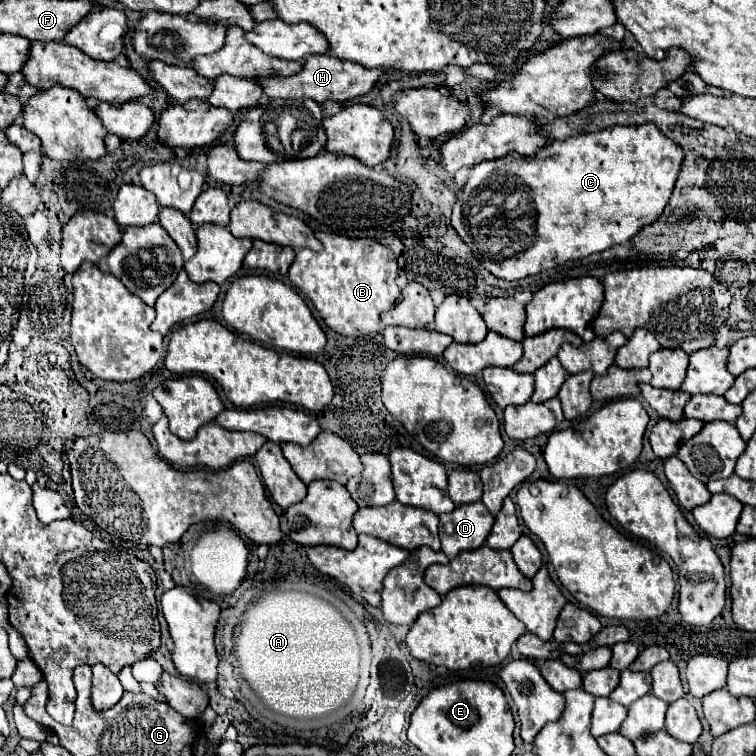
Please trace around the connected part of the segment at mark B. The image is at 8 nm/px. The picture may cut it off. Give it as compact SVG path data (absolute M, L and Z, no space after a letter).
M317 233L317 239L323 243L323 251L321 251L321 253L313 253L313 251L309 251L309 249L301 249L301 251L297 253L291 269L289 269L289 279L291 279L291 283L293 283L297 289L301 289L301 291L313 301L313 305L315 305L315 309L319 311L319 315L321 315L321 319L325 321L325 325L327 325L329 329L333 329L335 333L339 333L339 335L343 335L343 337L359 337L359 335L369 335L369 333L381 333L381 319L379 319L379 315L381 315L383 311L393 309L393 307L401 301L401 291L399 291L399 287L397 287L397 283L395 283L395 277L397 277L397 259L395 259L393 251L391 251L389 247L373 241L373 239L351 239L351 237L345 237L345 235L333 235L333 233Z

